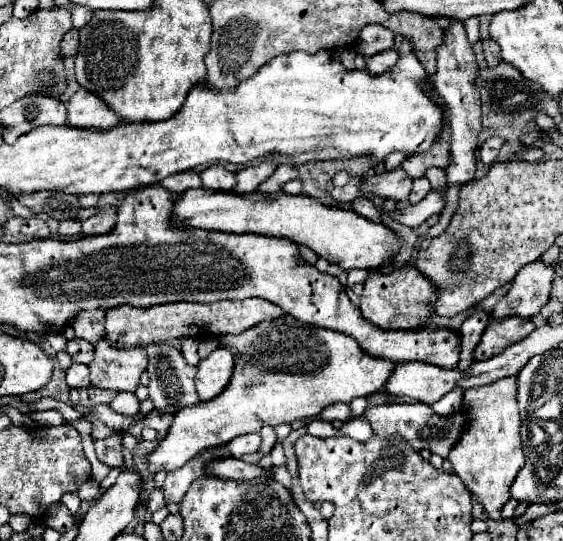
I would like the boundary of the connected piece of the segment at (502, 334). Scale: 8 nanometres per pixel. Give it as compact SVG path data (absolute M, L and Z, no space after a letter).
M509 316L501 320L491 318L479 346L475 348L475 360L487 360L501 354L507 346L513 346L515 342L527 338L533 330L535 324L521 316Z

